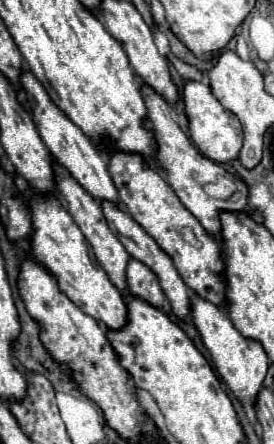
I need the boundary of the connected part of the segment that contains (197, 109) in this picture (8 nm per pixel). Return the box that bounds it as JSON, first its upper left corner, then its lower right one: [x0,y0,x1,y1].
[183,80,243,164]

